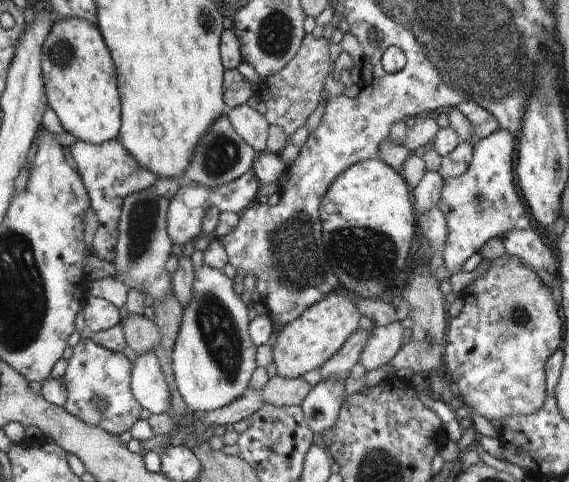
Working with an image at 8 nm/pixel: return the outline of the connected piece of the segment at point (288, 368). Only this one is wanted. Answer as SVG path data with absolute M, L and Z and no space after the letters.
M338 290L328 293L320 302L307 308L296 320L286 323L278 331L273 349L277 375L293 379L302 377L315 368L321 368L359 327L360 317L356 305L348 298L348 292Z

